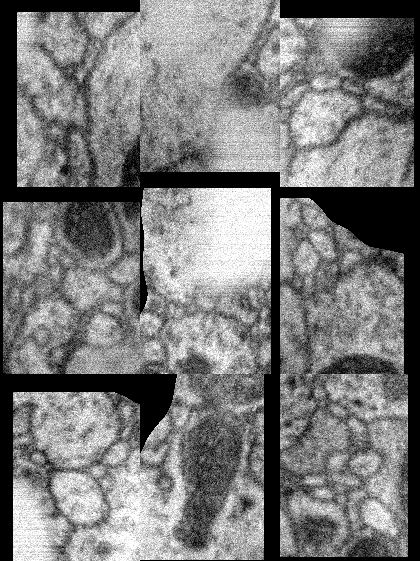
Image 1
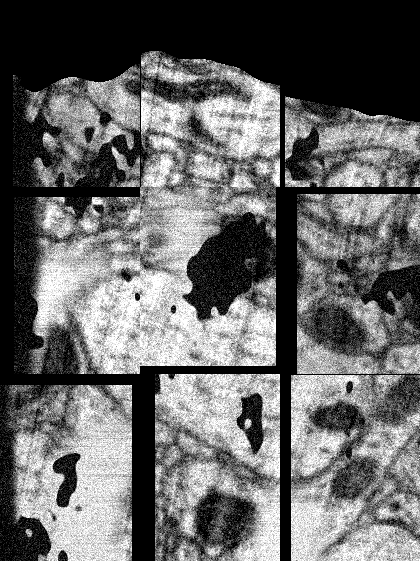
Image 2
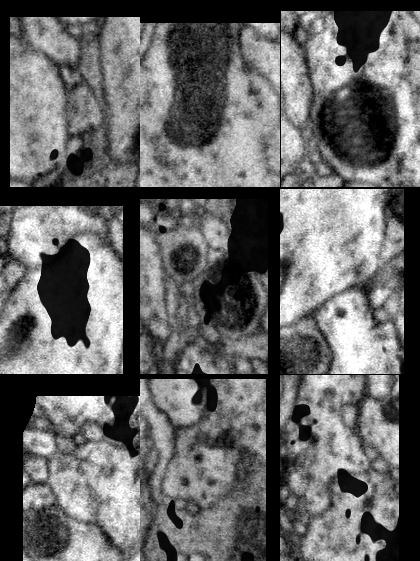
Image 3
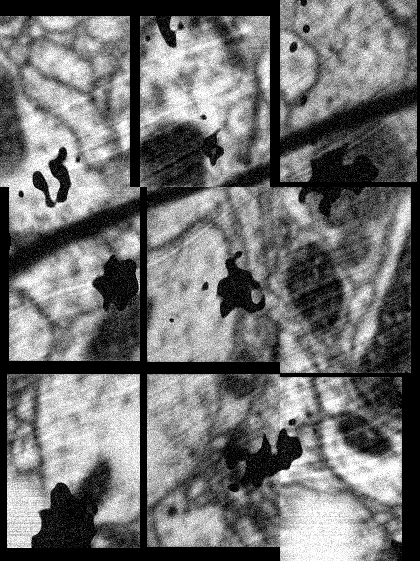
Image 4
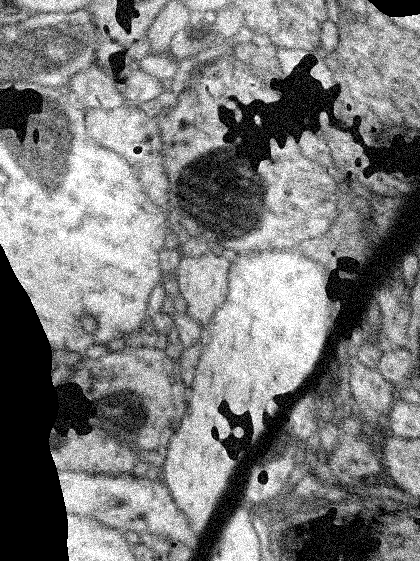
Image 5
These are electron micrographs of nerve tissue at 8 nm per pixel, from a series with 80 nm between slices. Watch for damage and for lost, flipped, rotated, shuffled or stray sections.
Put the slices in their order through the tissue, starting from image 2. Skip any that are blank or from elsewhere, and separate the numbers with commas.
2, 5, 1, 3, 4

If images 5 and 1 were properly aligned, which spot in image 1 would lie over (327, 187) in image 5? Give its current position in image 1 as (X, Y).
(313, 407)

